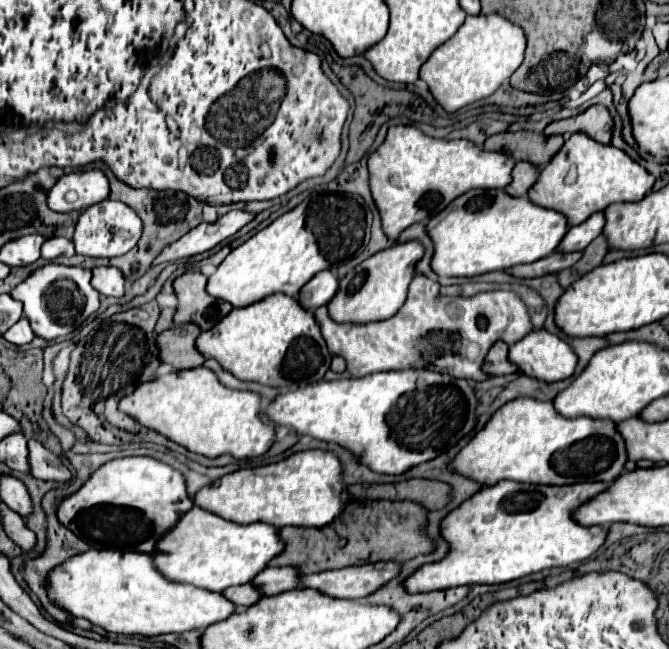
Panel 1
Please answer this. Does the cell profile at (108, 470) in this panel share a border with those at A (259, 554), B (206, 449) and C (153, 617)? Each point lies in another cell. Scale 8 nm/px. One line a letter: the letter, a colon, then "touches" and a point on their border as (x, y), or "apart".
A: touches (171, 527)
B: apart
C: touches (120, 550)

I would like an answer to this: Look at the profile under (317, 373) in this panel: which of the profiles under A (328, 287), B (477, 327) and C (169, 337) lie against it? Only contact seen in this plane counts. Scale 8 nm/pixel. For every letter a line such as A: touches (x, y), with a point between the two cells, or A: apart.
A: touches (303, 306)
B: touches (321, 334)
C: touches (197, 347)

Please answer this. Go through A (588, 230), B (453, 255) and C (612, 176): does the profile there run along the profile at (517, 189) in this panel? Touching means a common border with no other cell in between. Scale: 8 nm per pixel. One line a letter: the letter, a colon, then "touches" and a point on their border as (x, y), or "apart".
A: apart
B: touches (513, 195)
C: touches (532, 184)

